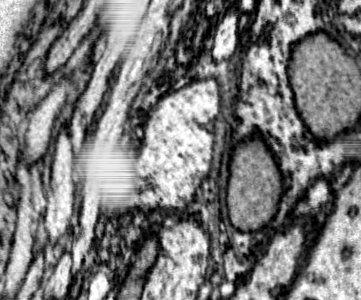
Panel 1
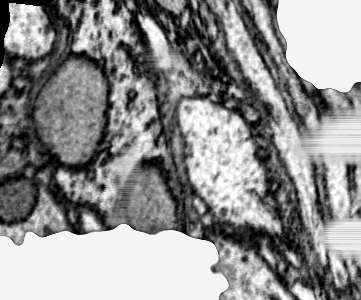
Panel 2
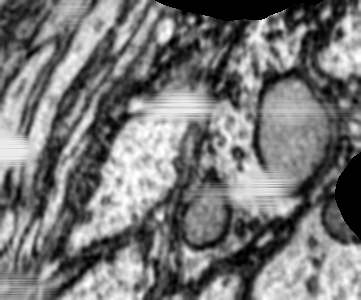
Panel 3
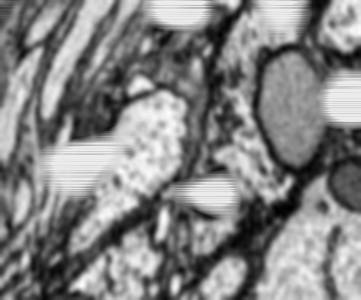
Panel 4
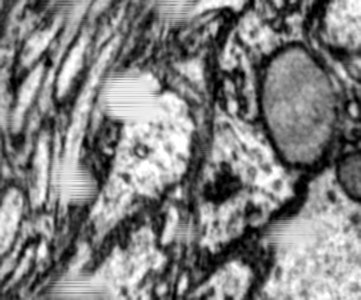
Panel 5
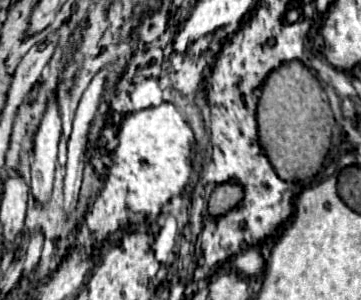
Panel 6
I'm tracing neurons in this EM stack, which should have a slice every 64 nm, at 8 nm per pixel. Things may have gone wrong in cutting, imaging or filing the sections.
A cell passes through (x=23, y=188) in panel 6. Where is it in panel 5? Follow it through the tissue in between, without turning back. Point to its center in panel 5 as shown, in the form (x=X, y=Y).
(x=10, y=213)

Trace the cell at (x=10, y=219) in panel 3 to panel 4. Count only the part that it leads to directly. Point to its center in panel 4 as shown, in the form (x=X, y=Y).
(x=24, y=193)

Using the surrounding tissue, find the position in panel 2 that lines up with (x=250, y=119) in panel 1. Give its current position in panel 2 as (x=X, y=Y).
(x=144, y=132)

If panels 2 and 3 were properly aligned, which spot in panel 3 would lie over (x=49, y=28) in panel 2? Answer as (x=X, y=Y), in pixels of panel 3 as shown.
(x=327, y=44)

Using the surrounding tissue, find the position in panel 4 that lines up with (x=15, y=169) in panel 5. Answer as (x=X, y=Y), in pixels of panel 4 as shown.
(x=5, y=170)

